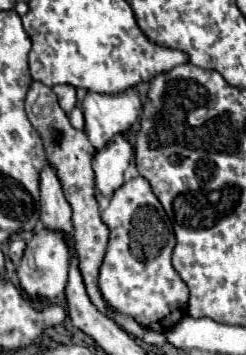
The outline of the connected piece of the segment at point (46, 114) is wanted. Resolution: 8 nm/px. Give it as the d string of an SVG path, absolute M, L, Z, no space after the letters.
M33 82L29 92L27 92L27 100L25 100L25 110L27 110L27 116L29 116L29 122L33 124L33 128L37 130L37 134L41 136L41 142L43 142L43 148L45 148L45 154L47 154L47 162L51 168L55 168L55 174L61 182L61 188L63 188L63 194L67 198L67 202L71 204L73 208L73 226L75 226L75 250L77 250L77 256L79 256L79 268L81 268L81 274L83 274L83 280L85 280L85 286L87 286L87 292L93 300L93 304L103 310L109 318L113 318L125 332L129 332L131 336L135 338L141 338L143 336L143 328L129 316L123 316L123 314L117 314L115 310L111 310L107 306L107 302L103 300L99 288L97 288L97 276L99 276L99 266L103 262L103 256L105 256L105 246L107 246L107 238L109 238L109 230L107 226L101 222L101 214L99 214L99 206L97 206L97 200L95 200L95 184L93 184L93 168L91 168L91 162L93 162L93 154L95 154L95 148L89 144L89 138L85 132L81 130L75 130L67 118L67 114L61 110L59 102L57 102L57 96L55 92L41 84L41 82Z

